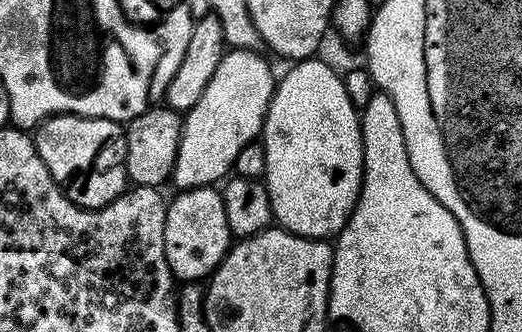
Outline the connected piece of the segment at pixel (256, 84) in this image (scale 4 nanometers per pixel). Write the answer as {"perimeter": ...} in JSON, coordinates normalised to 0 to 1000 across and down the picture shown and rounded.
{"perimeter":[[[448,145],[433,154],[420,199],[412,199],[412,223],[404,223],[404,247],[397,247],[397,271],[389,271],[389,295],[381,295],[381,307],[374,307],[374,319],[364,337],[352,340],[337,509],[444,509],[450,476],[458,476],[458,452],[466,452],[466,440],[487,431],[502,407],[508,383],[508,346],[523,292],[527,226],[523,229],[513,187],[498,163],[500,157],[492,151]]]}

